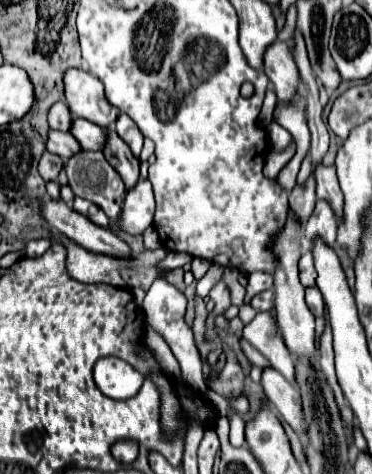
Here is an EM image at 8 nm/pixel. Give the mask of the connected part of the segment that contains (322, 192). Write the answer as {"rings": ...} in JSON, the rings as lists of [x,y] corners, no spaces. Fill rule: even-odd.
{"rings":[[[317,166],[315,180],[317,180],[317,198],[329,202],[337,220],[343,222],[343,192],[337,182],[335,166]]]}

